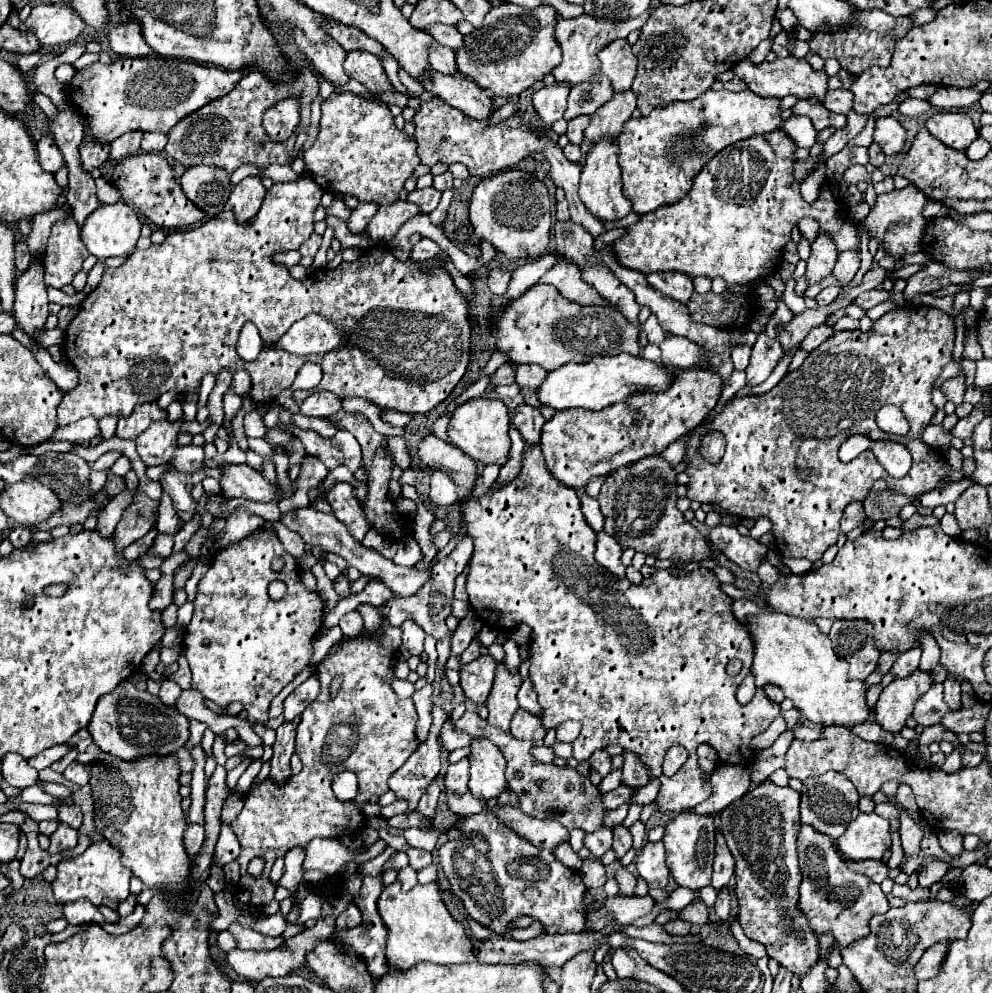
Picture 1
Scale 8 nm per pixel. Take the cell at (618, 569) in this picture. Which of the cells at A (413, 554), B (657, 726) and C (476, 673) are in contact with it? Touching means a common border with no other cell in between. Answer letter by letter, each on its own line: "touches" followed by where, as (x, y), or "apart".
A: apart
B: touches (602, 565)
C: apart

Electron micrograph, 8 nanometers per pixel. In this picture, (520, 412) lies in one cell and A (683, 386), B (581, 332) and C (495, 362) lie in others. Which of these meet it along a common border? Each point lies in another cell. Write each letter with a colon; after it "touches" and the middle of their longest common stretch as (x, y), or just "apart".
A: touches (541, 432)
B: apart
C: apart

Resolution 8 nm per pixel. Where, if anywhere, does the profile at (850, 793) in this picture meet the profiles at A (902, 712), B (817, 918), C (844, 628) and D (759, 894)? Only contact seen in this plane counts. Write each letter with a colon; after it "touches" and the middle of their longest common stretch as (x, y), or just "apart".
A: apart
B: touches (820, 831)
C: apart
D: touches (798, 808)

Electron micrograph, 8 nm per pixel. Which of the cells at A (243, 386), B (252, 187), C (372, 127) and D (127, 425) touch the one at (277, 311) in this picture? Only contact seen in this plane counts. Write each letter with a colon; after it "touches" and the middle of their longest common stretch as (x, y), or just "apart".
A: touches (249, 375)
B: touches (252, 217)
C: touches (316, 183)
D: touches (135, 406)

